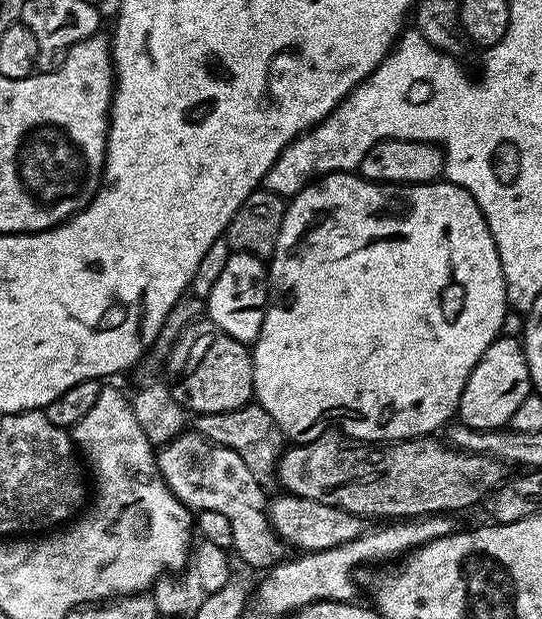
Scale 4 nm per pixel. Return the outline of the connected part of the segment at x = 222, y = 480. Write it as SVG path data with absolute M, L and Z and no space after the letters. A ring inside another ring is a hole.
M189 429L184 435L175 437L175 441L164 444L156 456L163 481L182 505L197 513L214 510L227 517L234 534L232 550L235 555L237 551L246 568L268 569L286 562L287 544L269 520L266 488L255 477L255 473L247 469L239 453L204 439Z

